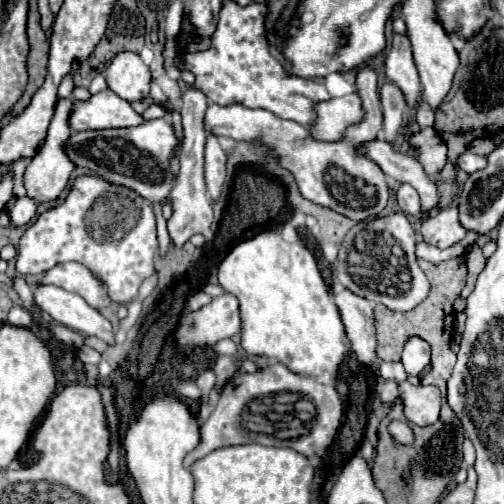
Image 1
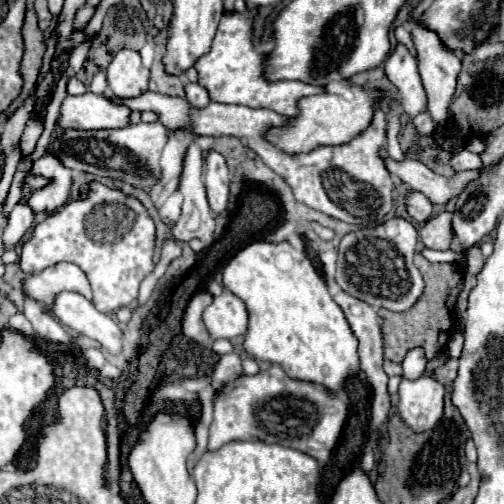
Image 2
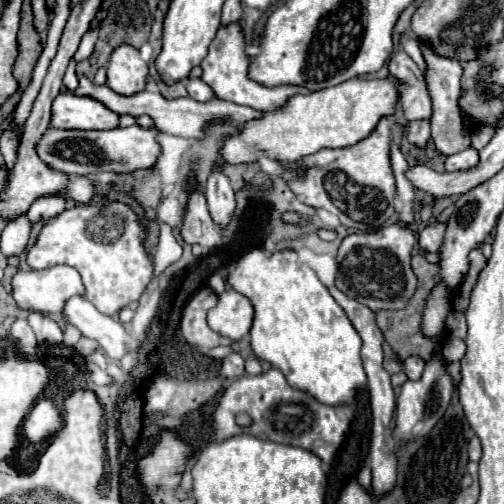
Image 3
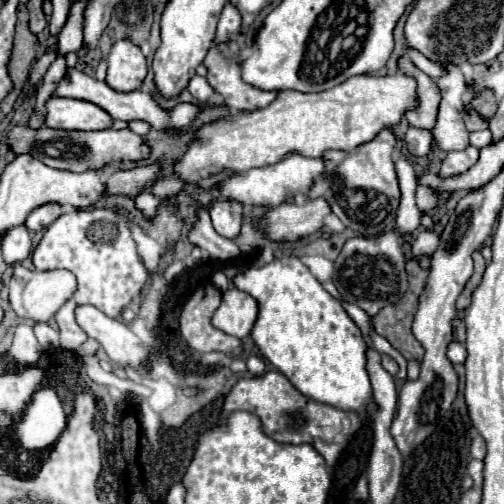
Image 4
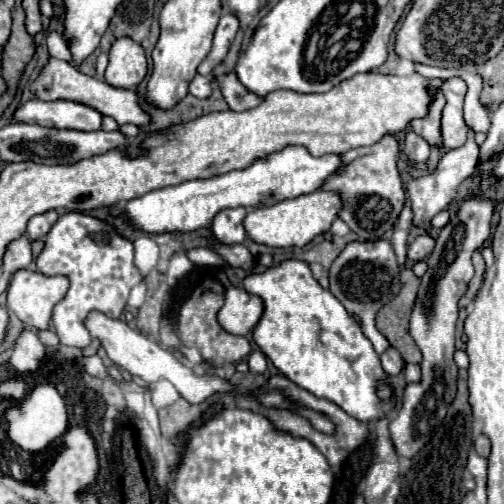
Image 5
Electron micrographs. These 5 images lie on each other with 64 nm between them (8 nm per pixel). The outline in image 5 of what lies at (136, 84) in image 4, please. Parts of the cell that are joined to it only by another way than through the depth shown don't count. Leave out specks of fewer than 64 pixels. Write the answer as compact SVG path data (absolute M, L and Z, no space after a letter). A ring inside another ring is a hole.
M118 38L110 48L106 82L114 88L136 88L146 72L148 60L140 44L130 38Z

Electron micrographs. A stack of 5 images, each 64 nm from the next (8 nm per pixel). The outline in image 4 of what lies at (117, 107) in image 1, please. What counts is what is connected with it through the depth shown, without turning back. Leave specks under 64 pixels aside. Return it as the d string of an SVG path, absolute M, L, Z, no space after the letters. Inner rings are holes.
M50 98L46 104L48 128L62 130L106 130L112 126L112 116L96 104L86 100L68 100L68 98Z

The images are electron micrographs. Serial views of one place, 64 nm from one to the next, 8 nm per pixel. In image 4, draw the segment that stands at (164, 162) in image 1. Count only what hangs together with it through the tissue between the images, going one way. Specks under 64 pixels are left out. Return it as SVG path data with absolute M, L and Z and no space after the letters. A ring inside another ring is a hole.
M12 128L8 146L16 152L28 152L42 160L50 168L58 170L70 170L70 172L84 172L88 168L104 168L104 166L116 166L122 162L140 162L150 156L150 146L146 144L146 138L132 132L130 128L124 130L100 130L100 132L80 132L80 130L54 130L54 128L40 128L30 130L24 128Z

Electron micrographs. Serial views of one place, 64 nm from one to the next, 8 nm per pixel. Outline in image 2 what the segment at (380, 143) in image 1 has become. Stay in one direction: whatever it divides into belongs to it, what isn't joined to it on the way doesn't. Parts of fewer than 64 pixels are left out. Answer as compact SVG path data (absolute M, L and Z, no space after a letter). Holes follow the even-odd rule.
M382 150L382 160L388 168L388 172L396 178L400 178L406 186L422 192L432 204L446 204L452 196L460 194L468 182L472 182L478 172L458 172L454 178L446 180L444 176L438 176L432 172L426 164L420 160L392 160L386 150Z

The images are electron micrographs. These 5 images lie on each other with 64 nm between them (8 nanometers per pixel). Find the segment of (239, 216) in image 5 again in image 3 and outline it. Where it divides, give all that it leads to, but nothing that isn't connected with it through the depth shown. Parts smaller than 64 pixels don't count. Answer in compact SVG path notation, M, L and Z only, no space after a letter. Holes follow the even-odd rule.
M214 166L214 170L208 176L206 200L208 200L208 210L212 214L212 220L218 226L226 226L234 214L236 202L234 202L232 184L220 166Z

